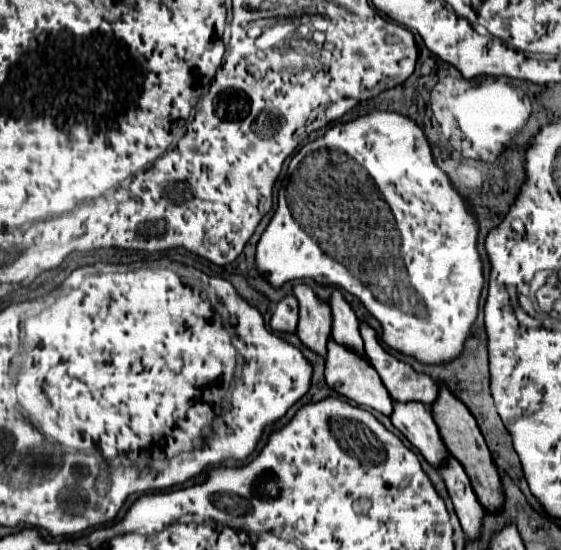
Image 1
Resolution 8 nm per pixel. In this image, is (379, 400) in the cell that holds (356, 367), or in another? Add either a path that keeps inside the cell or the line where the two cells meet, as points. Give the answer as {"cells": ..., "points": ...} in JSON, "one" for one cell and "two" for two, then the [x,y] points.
{"cells":"one","points":[[379,398]]}

